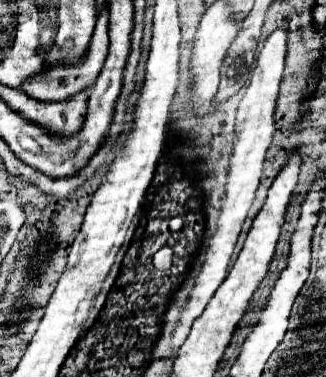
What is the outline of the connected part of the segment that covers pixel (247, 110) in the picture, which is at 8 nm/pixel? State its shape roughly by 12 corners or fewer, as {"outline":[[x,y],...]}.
{"outline":[[287,31],[271,33],[239,103],[215,233],[173,329],[177,355],[227,277],[275,131]]}

